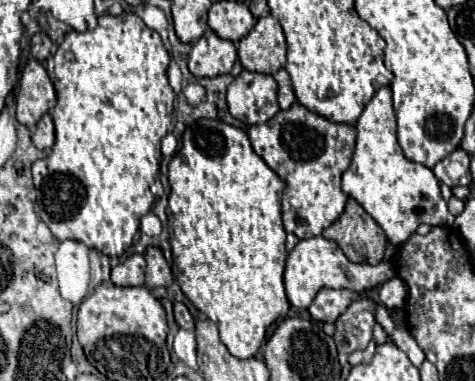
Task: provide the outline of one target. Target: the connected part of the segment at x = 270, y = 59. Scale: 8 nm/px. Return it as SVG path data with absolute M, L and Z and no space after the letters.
M274 16L258 18L256 26L238 42L238 58L250 72L276 74L286 64L286 40Z

